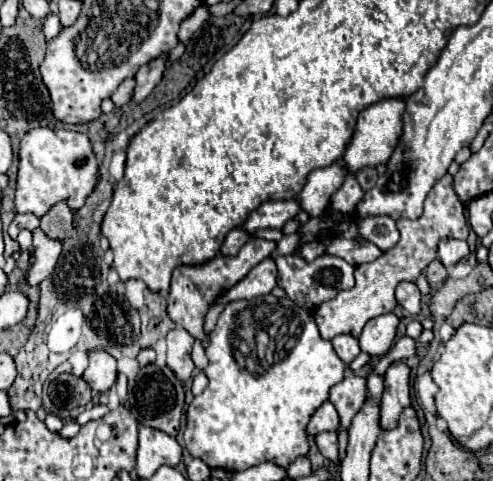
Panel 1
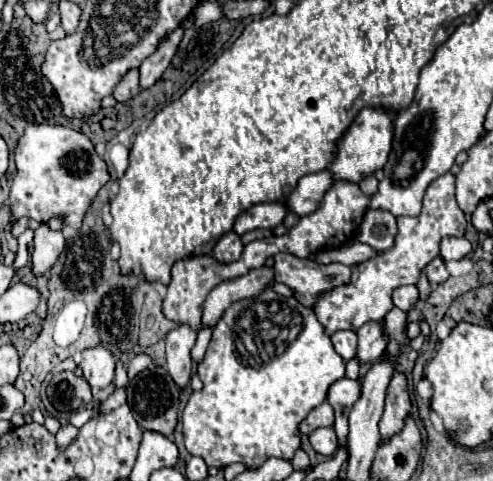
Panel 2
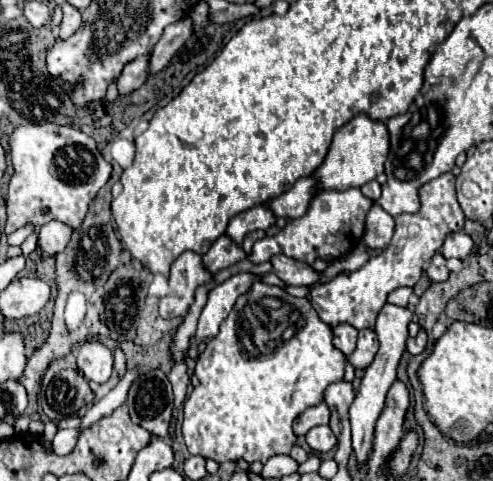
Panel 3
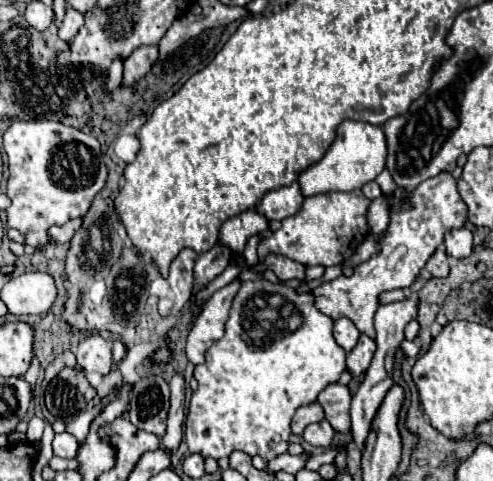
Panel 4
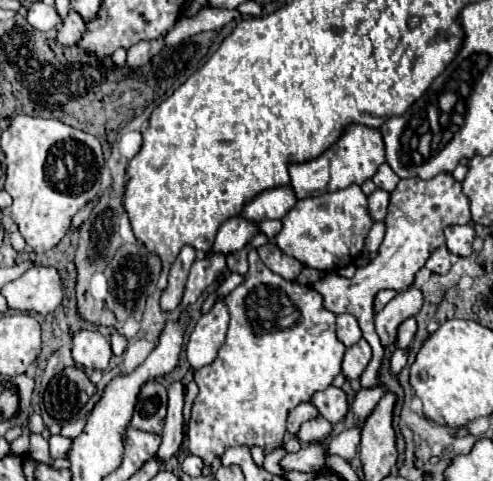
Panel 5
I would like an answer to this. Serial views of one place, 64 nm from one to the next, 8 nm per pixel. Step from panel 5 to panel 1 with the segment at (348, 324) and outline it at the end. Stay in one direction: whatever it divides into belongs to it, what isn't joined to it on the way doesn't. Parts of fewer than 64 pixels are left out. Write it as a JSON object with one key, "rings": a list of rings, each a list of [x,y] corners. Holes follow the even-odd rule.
{"rings":[[[350,334],[334,336],[334,338],[332,338],[332,346],[334,346],[334,352],[338,354],[338,358],[340,358],[344,364],[350,364],[350,362],[360,354],[358,340],[352,338]]]}

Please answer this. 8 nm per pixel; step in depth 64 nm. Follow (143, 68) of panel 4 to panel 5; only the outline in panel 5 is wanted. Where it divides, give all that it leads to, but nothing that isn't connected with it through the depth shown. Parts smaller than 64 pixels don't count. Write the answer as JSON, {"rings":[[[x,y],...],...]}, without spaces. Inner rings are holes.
{"rings":[[[162,38],[158,40],[150,40],[150,42],[138,42],[128,50],[128,60],[126,66],[128,68],[142,68],[144,64],[148,64],[148,60],[152,56],[156,56],[160,50],[164,48]]]}

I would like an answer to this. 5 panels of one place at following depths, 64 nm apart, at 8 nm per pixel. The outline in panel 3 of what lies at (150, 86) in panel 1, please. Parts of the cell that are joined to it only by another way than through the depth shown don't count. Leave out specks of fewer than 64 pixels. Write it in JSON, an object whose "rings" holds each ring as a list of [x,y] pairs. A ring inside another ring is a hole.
{"rings":[[[186,16],[184,20],[178,20],[176,24],[168,26],[158,40],[158,44],[152,50],[152,56],[148,60],[148,78],[152,78],[156,72],[164,70],[172,56],[182,48],[182,44],[190,38],[192,34],[192,20]]]}

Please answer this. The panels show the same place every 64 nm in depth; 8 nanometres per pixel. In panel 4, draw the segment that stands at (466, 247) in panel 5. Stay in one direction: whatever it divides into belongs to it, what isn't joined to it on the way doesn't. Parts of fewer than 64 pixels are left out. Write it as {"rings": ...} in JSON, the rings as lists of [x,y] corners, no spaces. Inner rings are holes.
{"rings":[[[466,228],[446,232],[446,254],[452,258],[466,258],[472,254],[472,232]]]}

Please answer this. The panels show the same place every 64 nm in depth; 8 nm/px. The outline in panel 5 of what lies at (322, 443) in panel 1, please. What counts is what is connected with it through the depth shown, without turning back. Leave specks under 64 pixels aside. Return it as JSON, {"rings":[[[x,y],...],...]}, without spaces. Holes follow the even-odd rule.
{"rings":[[[318,416],[314,420],[304,422],[296,436],[298,436],[300,442],[310,444],[310,442],[324,442],[330,432],[332,432],[332,424],[328,420],[324,420],[322,416]]]}

